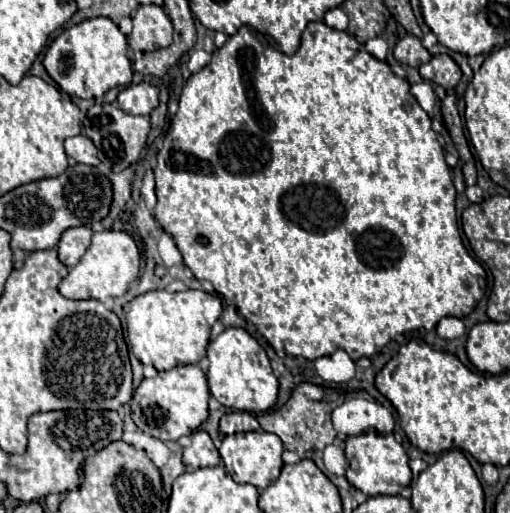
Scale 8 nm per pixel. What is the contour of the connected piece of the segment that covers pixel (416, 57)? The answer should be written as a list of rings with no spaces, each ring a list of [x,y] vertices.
[[[406,35],[402,37],[396,47],[394,47],[394,57],[408,65],[408,67],[420,67],[422,63],[428,63],[432,59],[432,55],[422,47],[420,39],[414,35]]]

